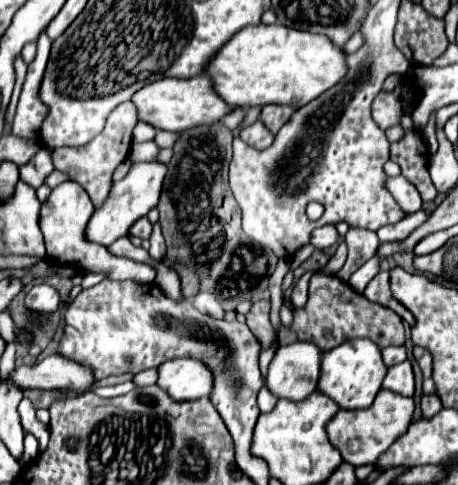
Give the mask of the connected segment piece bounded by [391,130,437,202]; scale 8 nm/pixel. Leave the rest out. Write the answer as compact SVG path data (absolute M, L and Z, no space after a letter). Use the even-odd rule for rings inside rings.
M419 130L405 132L403 140L391 144L391 160L401 166L403 176L419 190L423 202L429 202L437 196L427 170L427 146Z

